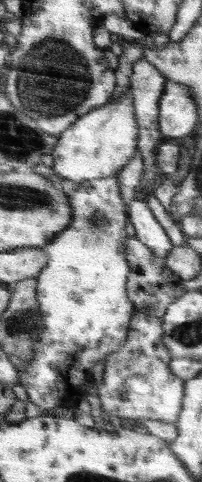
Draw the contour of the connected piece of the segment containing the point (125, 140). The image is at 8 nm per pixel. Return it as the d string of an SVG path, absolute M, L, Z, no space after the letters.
M129 89L115 99L115 102L107 102L79 119L67 133L61 135L53 153L55 173L64 179L82 183L108 178L121 171L137 151L139 129L134 110L133 95Z

